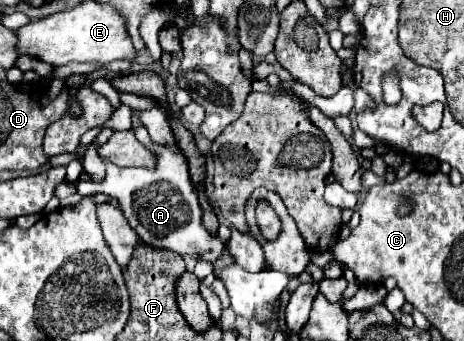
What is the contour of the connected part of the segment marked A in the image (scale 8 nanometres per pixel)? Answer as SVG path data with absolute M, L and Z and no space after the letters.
M138 126L134 134L142 144L146 144L146 147L156 154L158 158L156 170L118 168L101 158L106 166L106 178L102 184L96 186L96 192L110 194L120 202L128 224L136 230L136 234L140 236L144 244L166 248L176 254L190 254L196 260L214 262L222 254L224 244L220 238L210 236L208 230L204 230L202 226L202 220L200 220L202 208L198 204L198 196L194 194L185 156L182 152L175 153L158 144L153 144L144 126Z

